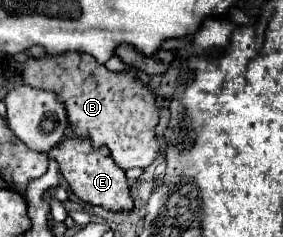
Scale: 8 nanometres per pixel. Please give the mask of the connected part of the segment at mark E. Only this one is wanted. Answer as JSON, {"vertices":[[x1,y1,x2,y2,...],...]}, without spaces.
{"vertices":[[66,139,54,151,48,153,60,165,62,177,68,181,70,189,88,205,98,205,108,211,132,211,134,201,130,197,130,185,126,181,126,173,114,163,110,157,110,149,92,147,90,141]]}

